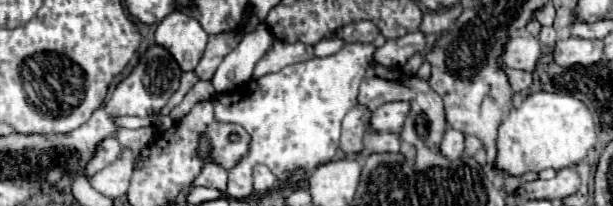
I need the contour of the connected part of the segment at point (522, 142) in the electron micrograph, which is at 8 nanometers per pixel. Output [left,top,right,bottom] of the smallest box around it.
[498,92,596,176]

